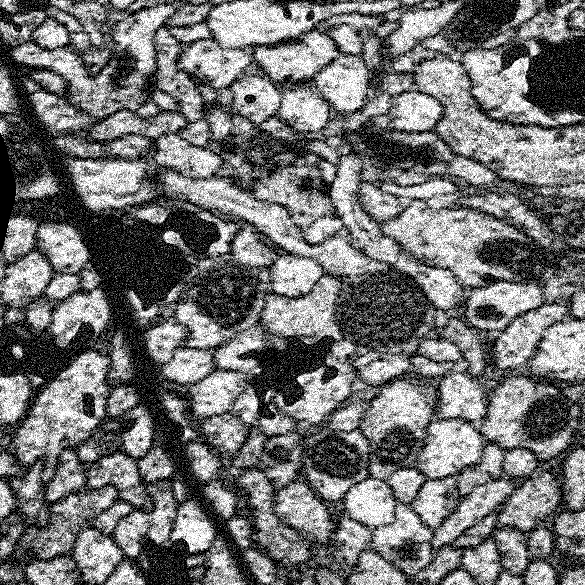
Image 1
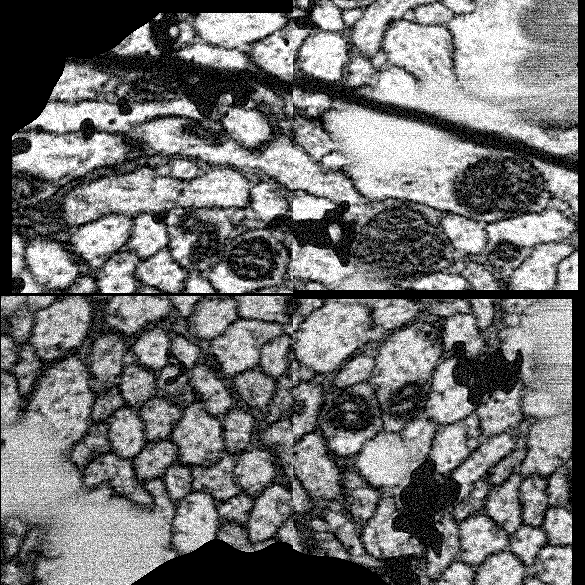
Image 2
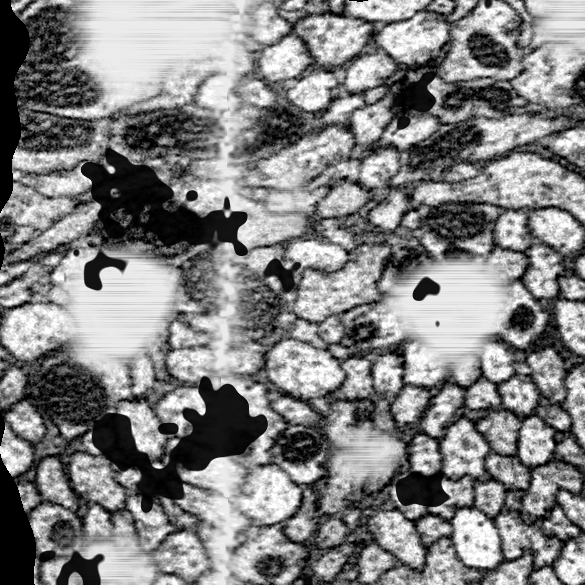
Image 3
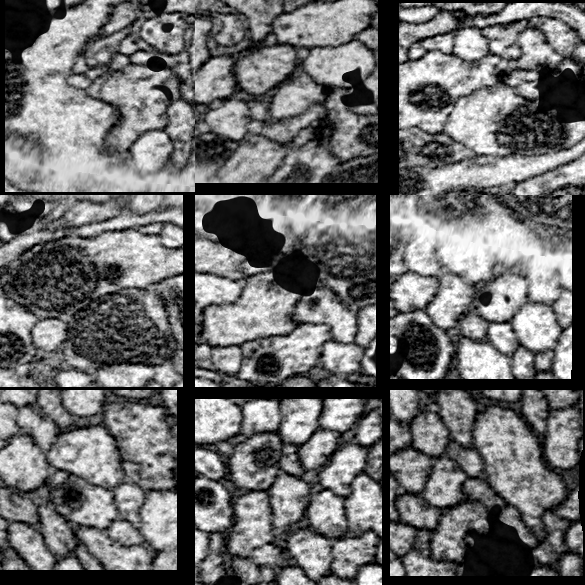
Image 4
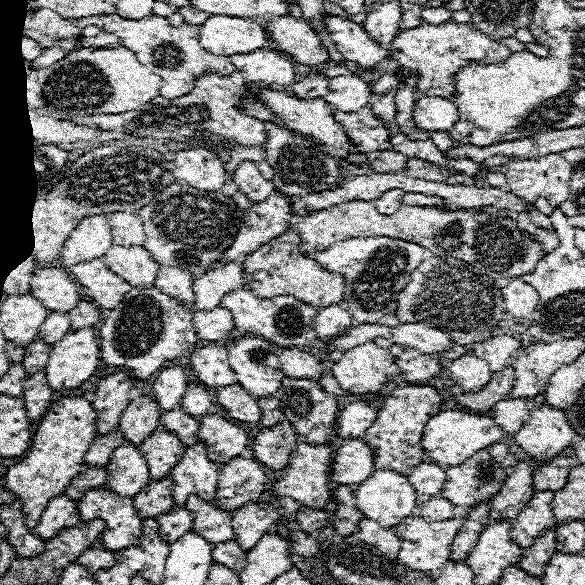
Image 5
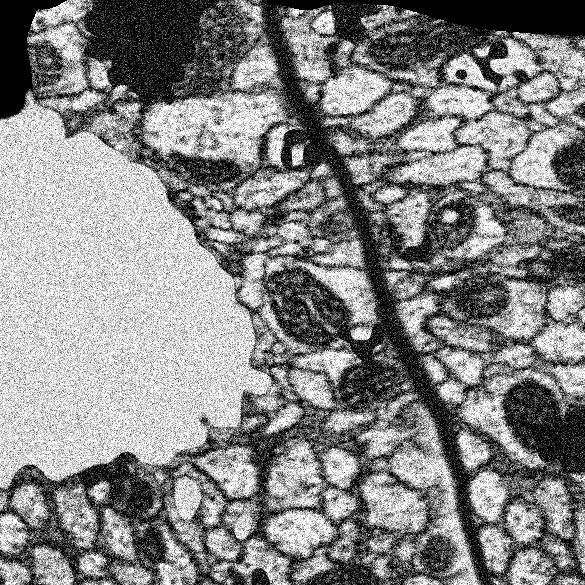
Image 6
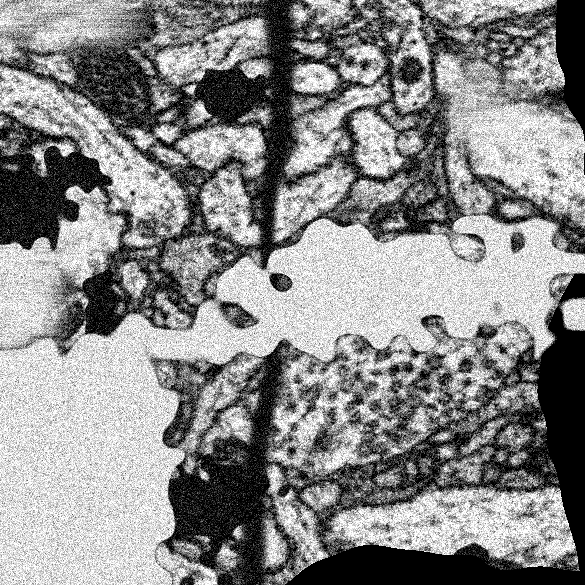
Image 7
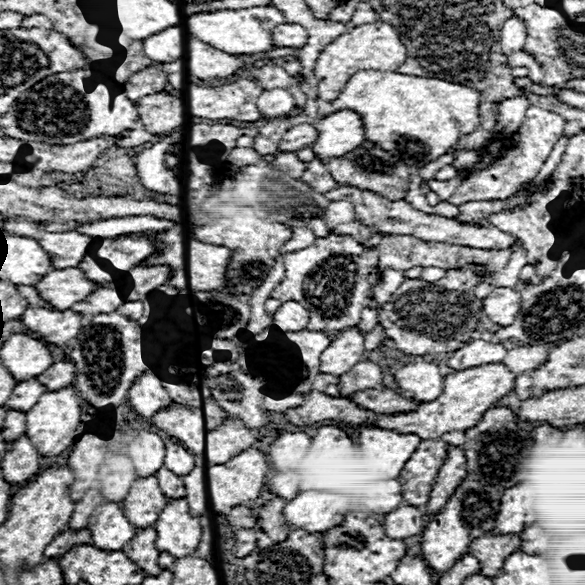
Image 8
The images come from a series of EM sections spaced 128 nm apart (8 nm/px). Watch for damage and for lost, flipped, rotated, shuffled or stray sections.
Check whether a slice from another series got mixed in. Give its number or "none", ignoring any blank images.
7

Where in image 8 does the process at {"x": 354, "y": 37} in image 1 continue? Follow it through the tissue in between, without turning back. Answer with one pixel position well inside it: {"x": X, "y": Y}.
{"x": 287, "y": 36}

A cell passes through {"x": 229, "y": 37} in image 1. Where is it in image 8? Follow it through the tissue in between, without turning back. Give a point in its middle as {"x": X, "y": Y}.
{"x": 132, "y": 8}

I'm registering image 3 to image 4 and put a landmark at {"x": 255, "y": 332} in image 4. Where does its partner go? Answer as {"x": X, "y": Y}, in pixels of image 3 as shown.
{"x": 361, "y": 298}

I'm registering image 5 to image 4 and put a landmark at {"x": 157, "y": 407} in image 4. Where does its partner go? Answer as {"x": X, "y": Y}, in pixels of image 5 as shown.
{"x": 401, "y": 386}

